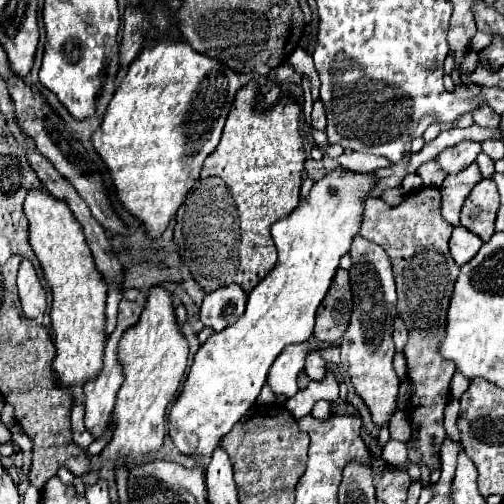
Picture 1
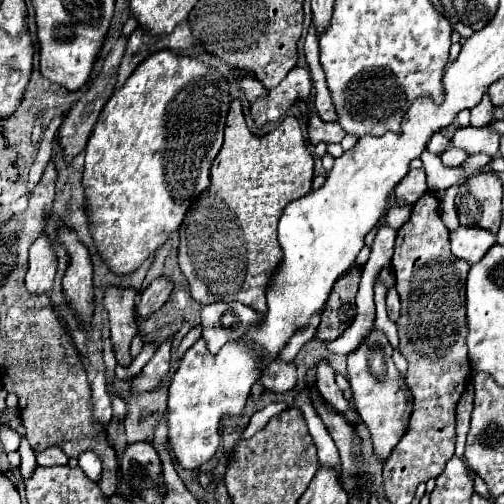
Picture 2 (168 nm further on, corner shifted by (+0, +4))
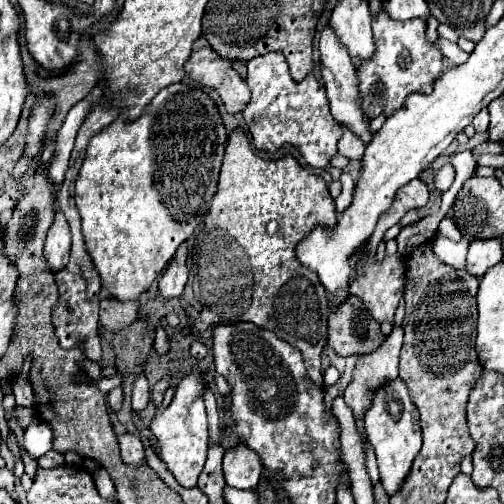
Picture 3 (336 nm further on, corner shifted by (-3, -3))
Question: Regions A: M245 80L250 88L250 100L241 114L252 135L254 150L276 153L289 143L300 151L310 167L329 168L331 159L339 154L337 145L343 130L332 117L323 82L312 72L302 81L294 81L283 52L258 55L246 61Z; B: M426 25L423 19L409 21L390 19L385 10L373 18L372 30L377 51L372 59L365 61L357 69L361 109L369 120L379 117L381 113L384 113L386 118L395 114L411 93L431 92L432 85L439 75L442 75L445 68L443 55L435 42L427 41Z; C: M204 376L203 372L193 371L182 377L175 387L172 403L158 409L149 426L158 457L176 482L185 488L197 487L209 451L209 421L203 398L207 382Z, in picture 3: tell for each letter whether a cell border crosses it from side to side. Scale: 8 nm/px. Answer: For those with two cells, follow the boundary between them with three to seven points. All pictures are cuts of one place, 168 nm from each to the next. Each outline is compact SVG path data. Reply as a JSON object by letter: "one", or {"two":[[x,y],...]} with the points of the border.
{"A":"one","B":"one","C":"one"}

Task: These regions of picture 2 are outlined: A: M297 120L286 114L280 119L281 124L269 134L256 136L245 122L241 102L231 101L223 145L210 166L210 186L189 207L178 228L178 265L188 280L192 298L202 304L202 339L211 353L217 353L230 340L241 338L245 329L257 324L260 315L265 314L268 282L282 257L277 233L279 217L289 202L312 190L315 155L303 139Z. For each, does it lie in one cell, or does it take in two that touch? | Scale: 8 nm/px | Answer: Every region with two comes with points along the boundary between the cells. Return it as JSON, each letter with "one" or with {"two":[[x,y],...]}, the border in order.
{"A":{"two":[[202,305],[220,299],[227,301],[240,300],[260,314]]}}

